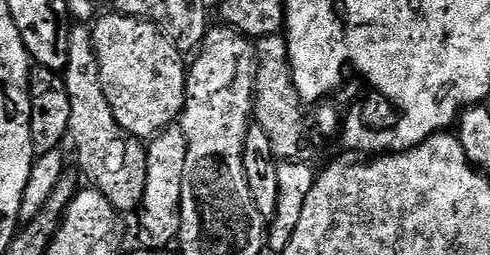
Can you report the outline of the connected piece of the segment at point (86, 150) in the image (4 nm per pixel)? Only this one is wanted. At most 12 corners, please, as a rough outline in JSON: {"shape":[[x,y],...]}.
{"shape":[[68,31],[67,138],[103,202],[135,212],[146,147],[114,117],[92,32]]}

